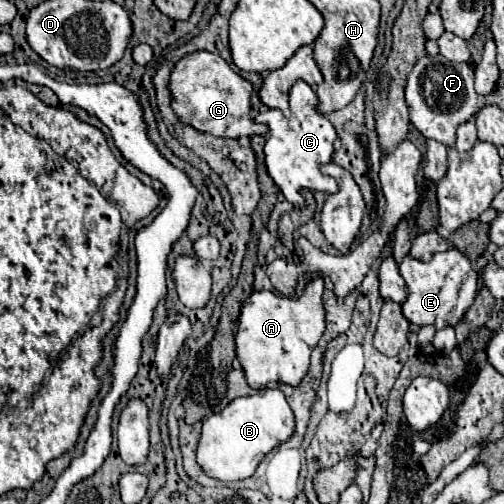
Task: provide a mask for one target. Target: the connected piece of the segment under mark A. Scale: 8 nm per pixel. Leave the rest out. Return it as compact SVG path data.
M311 279L299 295L285 297L271 291L253 291L237 319L237 359L241 361L245 381L253 389L265 389L269 381L299 385L309 367L309 355L323 335L325 309L321 303L323 279Z

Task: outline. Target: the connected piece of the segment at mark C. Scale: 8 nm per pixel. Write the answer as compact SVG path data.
M295 81L289 91L289 105L291 117L285 117L279 109L263 109L257 113L255 121L269 127L265 141L265 167L269 171L269 177L275 181L275 185L281 189L289 203L293 203L295 207L305 207L305 199L299 193L301 189L323 193L337 191L337 183L331 177L321 175L319 171L323 163L331 161L333 141L337 133L327 117L317 111L317 95L305 81Z

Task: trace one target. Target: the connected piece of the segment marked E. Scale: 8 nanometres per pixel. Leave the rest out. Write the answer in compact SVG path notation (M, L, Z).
M447 249L445 253L435 253L431 261L419 261L407 255L399 265L399 273L407 285L407 301L401 305L403 315L415 325L435 325L437 329L445 325L455 325L463 313L475 301L477 273L471 261L457 249Z

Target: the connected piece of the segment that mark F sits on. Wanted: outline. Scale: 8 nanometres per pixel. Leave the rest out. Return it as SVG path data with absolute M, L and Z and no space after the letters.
M425 55L415 63L405 85L405 99L411 123L423 133L423 137L435 139L447 147L455 141L455 127L471 119L483 105L483 99L473 89L473 67L467 63L453 63L443 59L443 55Z

